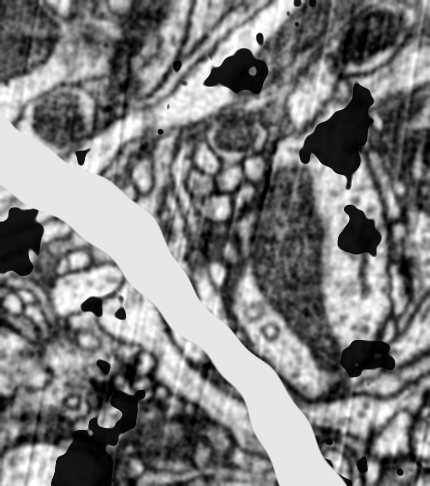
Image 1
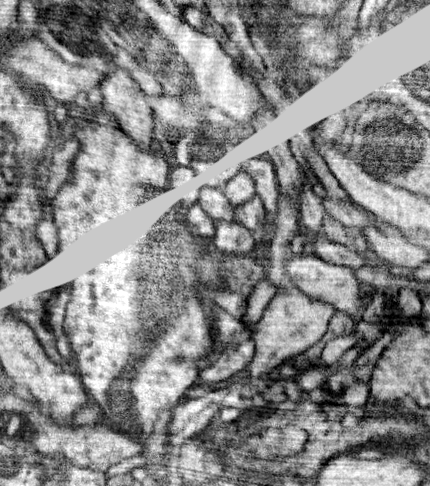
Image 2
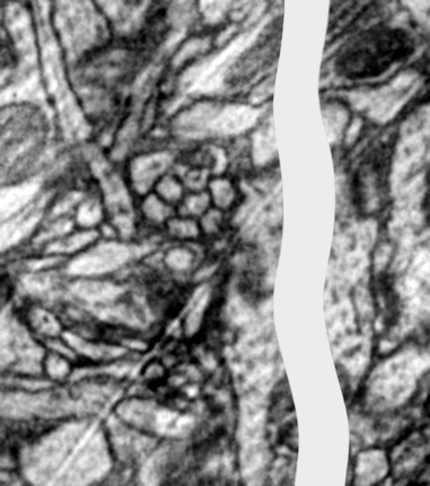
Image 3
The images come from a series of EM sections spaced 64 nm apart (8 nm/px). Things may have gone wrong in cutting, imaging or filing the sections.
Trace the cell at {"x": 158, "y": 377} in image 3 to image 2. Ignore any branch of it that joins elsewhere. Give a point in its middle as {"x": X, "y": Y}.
{"x": 275, "y": 394}

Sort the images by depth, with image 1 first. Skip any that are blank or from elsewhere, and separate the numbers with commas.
1, 2, 3

